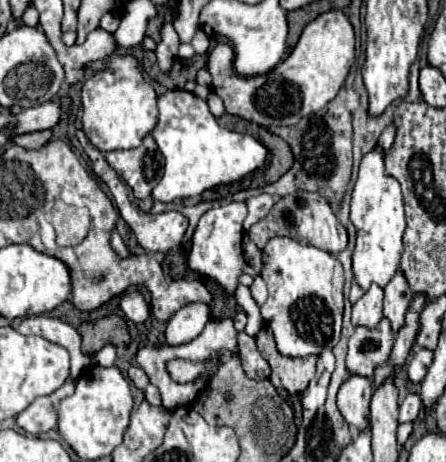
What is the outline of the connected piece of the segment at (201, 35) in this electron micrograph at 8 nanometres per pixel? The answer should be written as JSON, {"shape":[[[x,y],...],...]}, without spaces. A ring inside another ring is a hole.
{"shape":[[[200,29],[196,35],[194,35],[194,39],[190,41],[190,45],[194,47],[194,51],[198,53],[198,55],[202,55],[202,53],[206,53],[208,51],[208,45],[210,45],[210,39],[208,39],[208,35]]]}

